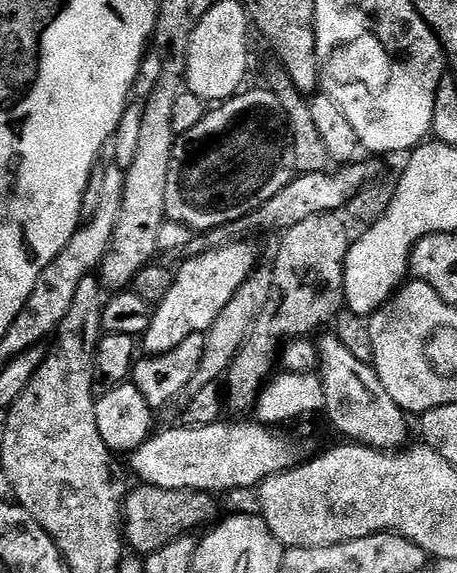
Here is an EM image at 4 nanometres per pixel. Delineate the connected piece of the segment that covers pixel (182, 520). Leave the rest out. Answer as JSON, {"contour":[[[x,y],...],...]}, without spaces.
{"contour":[[[139,485],[139,488],[128,490],[123,500],[121,516],[121,534],[126,546],[132,552],[146,557],[161,545],[169,545],[181,535],[194,532],[194,527],[206,528],[220,518],[219,507],[215,504],[216,496],[209,491],[190,491],[189,489],[161,489]]]}

